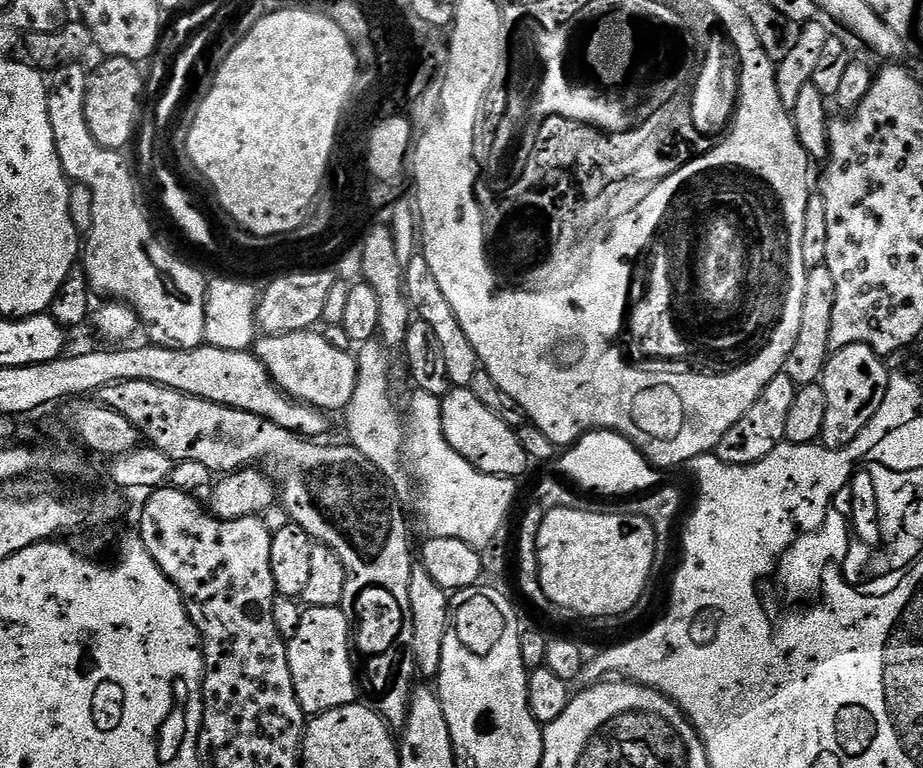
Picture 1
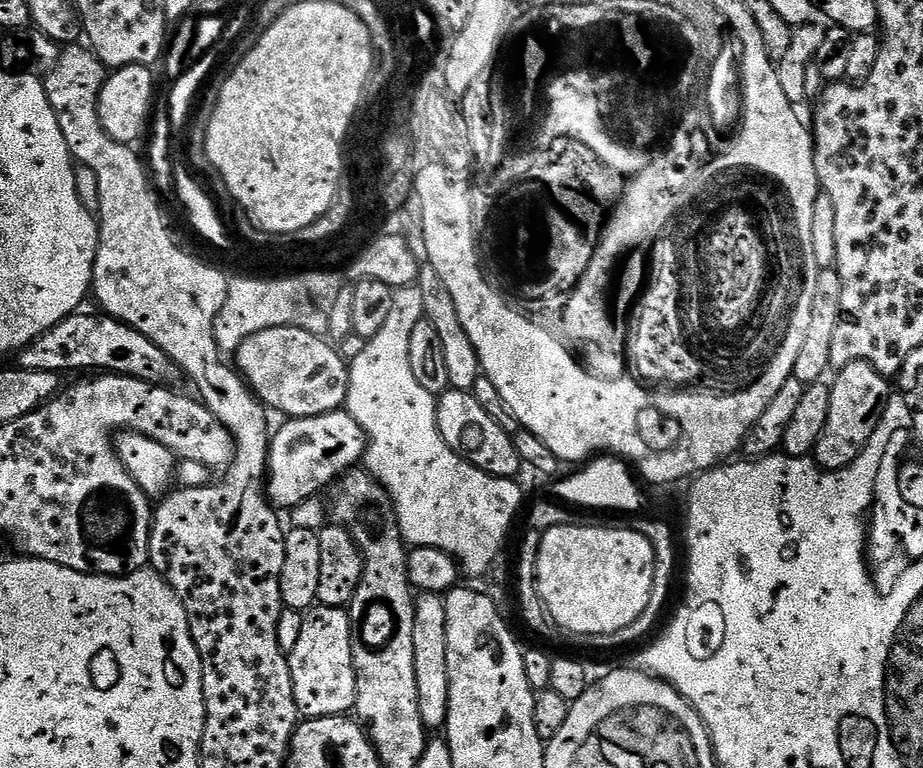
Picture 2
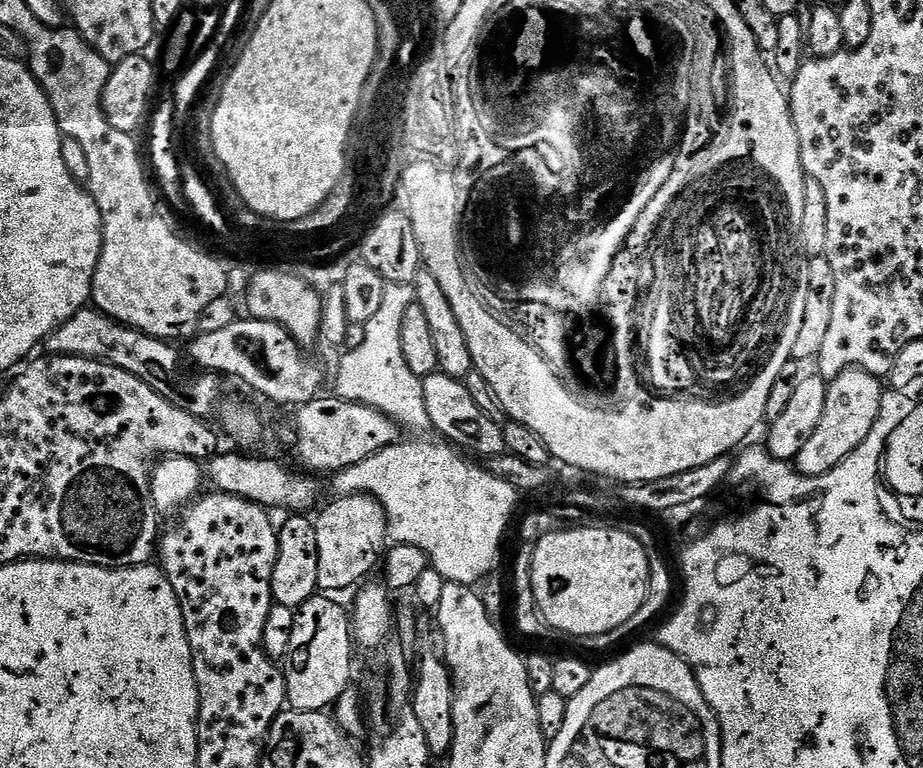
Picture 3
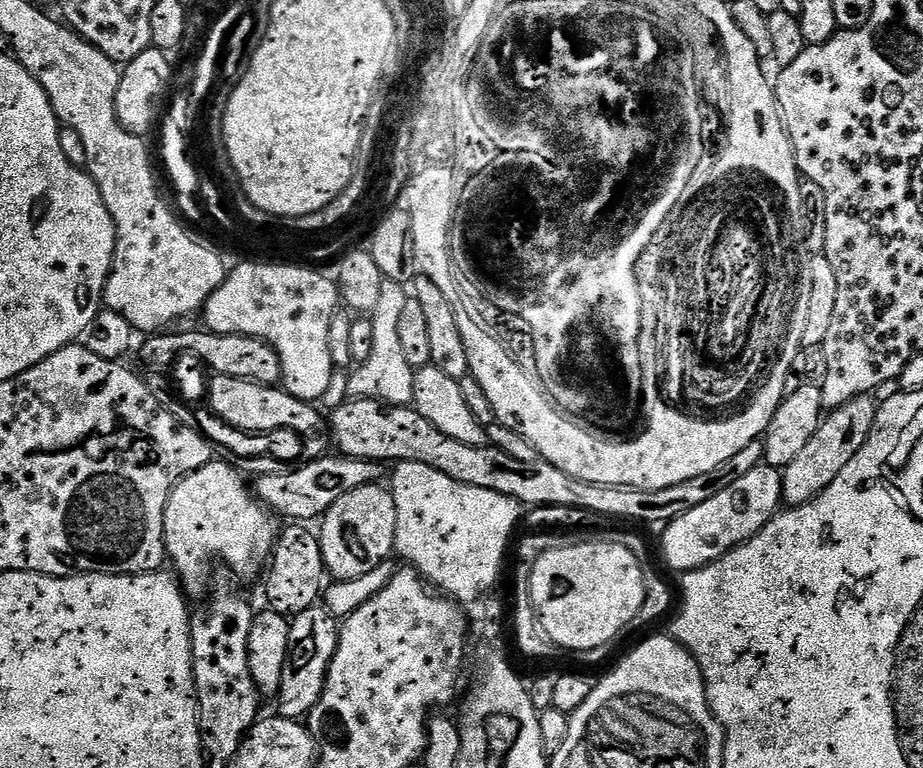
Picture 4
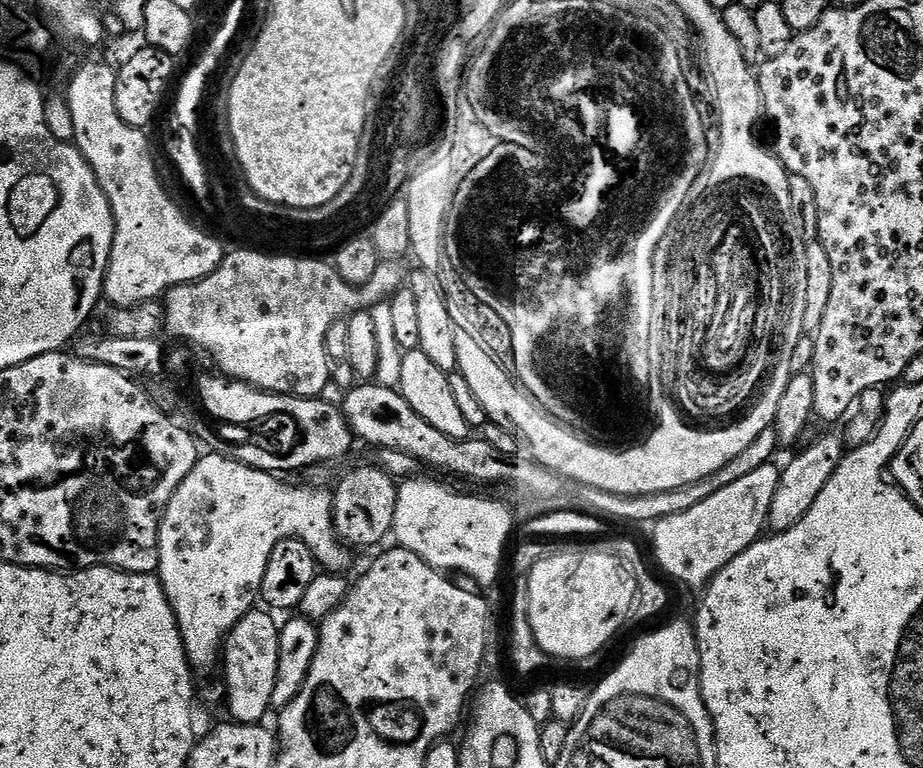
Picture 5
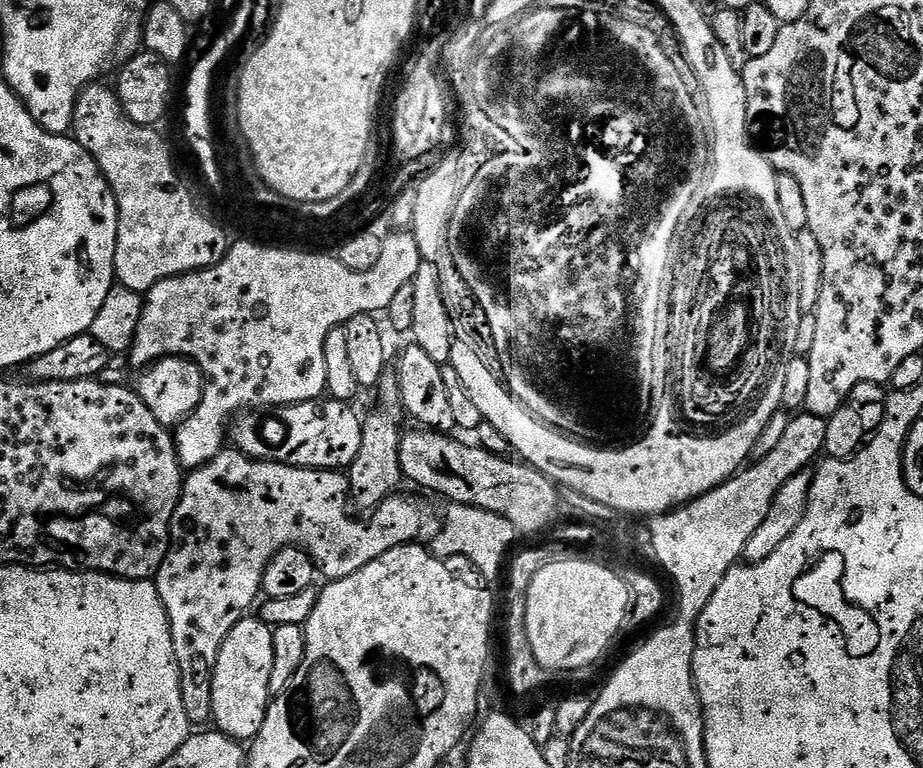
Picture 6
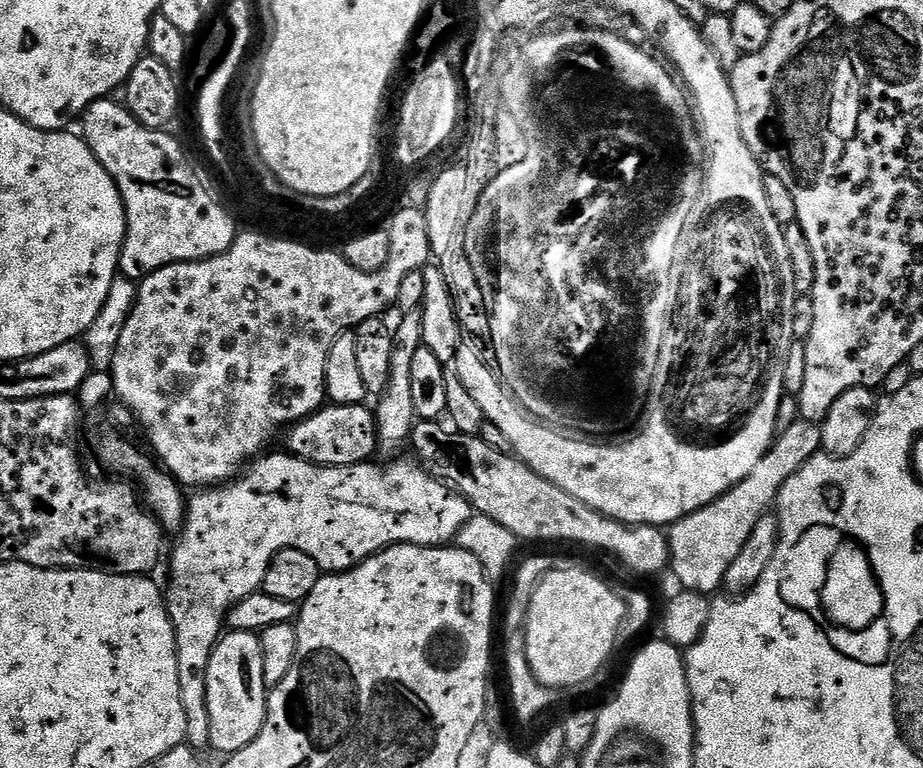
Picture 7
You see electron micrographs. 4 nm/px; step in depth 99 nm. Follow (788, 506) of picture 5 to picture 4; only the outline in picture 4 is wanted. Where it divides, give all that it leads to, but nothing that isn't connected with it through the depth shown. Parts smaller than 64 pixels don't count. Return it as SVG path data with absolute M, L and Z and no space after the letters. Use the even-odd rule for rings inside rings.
M871 395L855 396L852 400L847 400L845 404L831 409L821 419L818 430L810 442L802 451L794 457L794 462L790 462L782 469L784 477L783 503L788 506L805 504L812 497L817 496L830 482L836 481L838 474L842 474L842 469L858 450L867 442L868 435L872 433L872 427L876 421L877 401L872 401Z

